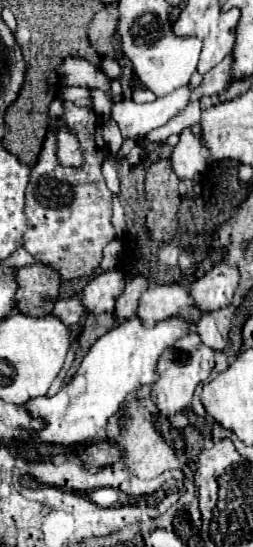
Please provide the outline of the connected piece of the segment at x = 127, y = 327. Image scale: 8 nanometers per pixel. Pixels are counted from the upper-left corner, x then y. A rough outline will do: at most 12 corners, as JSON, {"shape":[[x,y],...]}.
{"shape":[[138,317],[90,347],[54,397],[22,405],[30,441],[100,439],[124,397],[156,381],[190,323]]}

